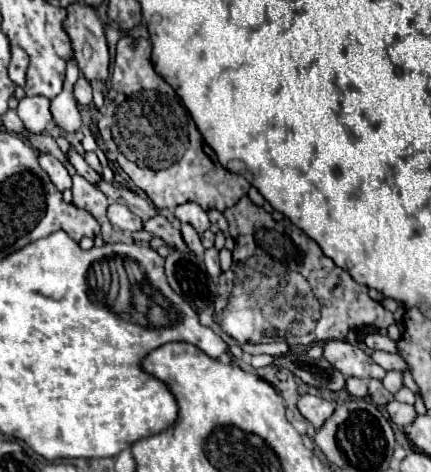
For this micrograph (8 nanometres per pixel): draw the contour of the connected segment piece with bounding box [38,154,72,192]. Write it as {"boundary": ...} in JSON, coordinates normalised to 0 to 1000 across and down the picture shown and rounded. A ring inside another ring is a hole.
{"boundary":[[[88,326],[88,343],[111,364],[116,381],[125,386],[125,394],[139,407],[153,403],[153,398],[167,398],[167,377],[162,377],[153,352],[130,331],[121,331],[121,326]]]}

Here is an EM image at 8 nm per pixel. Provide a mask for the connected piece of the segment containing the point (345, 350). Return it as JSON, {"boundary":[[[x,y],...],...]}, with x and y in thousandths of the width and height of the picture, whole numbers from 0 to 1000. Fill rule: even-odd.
{"boundary":[[[761,720],[752,729],[752,763],[780,775],[798,797],[872,801],[872,805],[886,805],[896,797],[896,784],[877,775],[858,752],[807,729],[803,720]]]}

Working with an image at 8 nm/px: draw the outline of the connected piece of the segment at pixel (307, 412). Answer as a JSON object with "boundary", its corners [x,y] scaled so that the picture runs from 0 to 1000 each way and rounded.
{"boundary":[[[705,835],[691,852],[691,869],[738,911],[766,886],[766,877],[775,873],[775,852],[761,852],[742,839]]]}

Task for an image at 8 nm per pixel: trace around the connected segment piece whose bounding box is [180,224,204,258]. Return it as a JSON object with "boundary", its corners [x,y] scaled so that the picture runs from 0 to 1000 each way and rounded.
{"boundary":[[[422,475],[422,479],[418,479],[418,492],[422,492],[422,504],[427,504],[432,521],[436,521],[459,547],[469,547],[469,538],[473,538],[473,521],[469,521],[469,513],[464,513],[459,492],[455,492],[441,475]]]}

